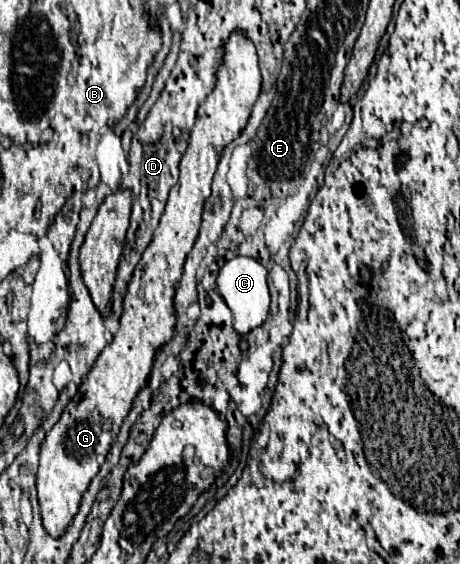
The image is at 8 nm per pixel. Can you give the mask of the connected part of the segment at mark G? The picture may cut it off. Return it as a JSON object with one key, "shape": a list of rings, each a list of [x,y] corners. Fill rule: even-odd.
{"shape":[[[234,30],[224,44],[222,62],[216,70],[216,86],[198,108],[196,124],[190,130],[188,148],[180,160],[180,178],[170,190],[152,242],[142,252],[142,258],[126,286],[120,328],[112,342],[100,352],[86,378],[80,382],[78,396],[68,402],[60,420],[52,426],[40,444],[40,466],[36,478],[38,502],[44,528],[54,538],[66,532],[70,520],[78,512],[82,494],[106,460],[106,454],[116,434],[120,432],[122,420],[130,412],[136,394],[148,384],[154,354],[174,336],[176,312],[172,298],[182,276],[184,260],[192,250],[200,230],[202,208],[204,200],[210,196],[216,164],[224,146],[238,138],[240,130],[246,126],[250,110],[260,94],[260,84],[262,76],[256,48],[242,30]]]}

